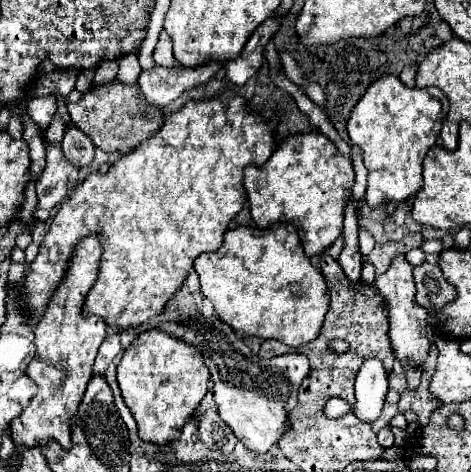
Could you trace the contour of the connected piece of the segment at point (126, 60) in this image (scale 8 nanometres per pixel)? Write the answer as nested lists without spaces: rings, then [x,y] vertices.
[[[128,54],[128,56],[120,58],[118,66],[120,66],[120,70],[118,70],[116,78],[120,78],[120,84],[132,86],[140,74],[140,64],[136,60],[136,54]]]

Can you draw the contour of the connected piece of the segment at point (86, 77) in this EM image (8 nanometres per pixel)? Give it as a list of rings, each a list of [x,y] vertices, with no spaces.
[[[92,68],[92,70],[84,70],[84,72],[80,72],[75,88],[82,93],[86,93],[91,87],[94,73],[95,68]]]

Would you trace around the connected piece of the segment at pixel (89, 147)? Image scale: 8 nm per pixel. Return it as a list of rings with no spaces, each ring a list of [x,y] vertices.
[[[74,126],[66,130],[64,140],[62,140],[62,154],[64,158],[74,164],[74,166],[86,166],[94,158],[94,144],[84,136],[84,132],[76,130]]]

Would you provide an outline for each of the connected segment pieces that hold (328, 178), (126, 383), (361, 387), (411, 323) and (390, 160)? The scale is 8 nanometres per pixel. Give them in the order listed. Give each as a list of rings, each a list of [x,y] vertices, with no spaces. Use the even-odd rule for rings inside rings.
[[[300,134],[292,142],[280,144],[270,160],[262,166],[248,164],[244,168],[244,188],[250,202],[250,214],[258,228],[270,228],[278,222],[294,222],[298,226],[298,234],[302,236],[306,256],[322,254],[340,234],[342,234],[342,214],[346,200],[354,186],[354,168],[352,160],[344,158],[336,146],[324,134]]]
[[[142,332],[124,352],[118,364],[118,384],[126,406],[132,410],[144,442],[168,444],[178,440],[184,424],[192,418],[208,392],[210,372],[196,346],[190,346],[166,332]]]
[[[380,358],[364,360],[356,376],[356,404],[354,412],[362,420],[376,420],[382,412],[384,398],[388,392],[388,374]]]
[[[394,256],[392,258],[392,264],[390,268],[380,274],[376,280],[374,280],[374,288],[384,296],[386,304],[388,304],[388,320],[390,320],[390,342],[392,342],[392,350],[396,354],[398,360],[402,358],[408,358],[412,360],[414,364],[422,366],[426,356],[428,356],[428,348],[430,348],[430,342],[424,334],[426,330],[426,308],[422,308],[420,304],[416,304],[416,290],[414,290],[414,278],[412,278],[412,270],[414,266],[402,256]]]
[[[392,74],[380,76],[380,80],[366,88],[364,98],[358,100],[348,118],[346,130],[350,140],[362,148],[364,166],[368,168],[368,188],[364,194],[368,206],[376,208],[388,200],[408,200],[420,190],[422,160],[438,140],[448,106],[450,102],[440,88],[408,88]]]

